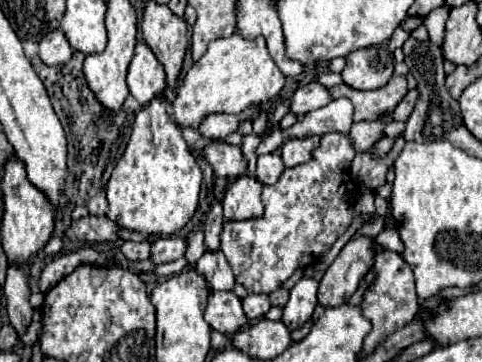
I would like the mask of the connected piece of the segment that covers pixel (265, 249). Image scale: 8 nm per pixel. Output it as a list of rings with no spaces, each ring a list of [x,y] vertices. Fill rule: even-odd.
[[[325,133],[321,137],[321,143],[317,151],[313,151],[311,161],[287,167],[281,173],[281,179],[273,185],[263,187],[263,205],[265,213],[259,219],[247,219],[247,221],[225,221],[223,233],[221,233],[221,251],[225,253],[227,261],[233,267],[235,281],[241,283],[247,293],[271,293],[279,289],[301,265],[303,255],[303,267],[315,263],[321,259],[337,241],[339,235],[347,231],[351,221],[355,219],[355,199],[357,199],[357,185],[349,177],[349,165],[355,157],[351,135],[343,133]]]

